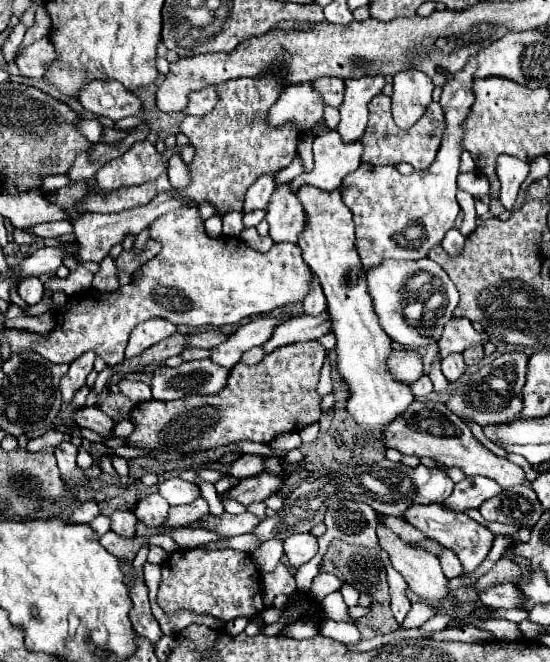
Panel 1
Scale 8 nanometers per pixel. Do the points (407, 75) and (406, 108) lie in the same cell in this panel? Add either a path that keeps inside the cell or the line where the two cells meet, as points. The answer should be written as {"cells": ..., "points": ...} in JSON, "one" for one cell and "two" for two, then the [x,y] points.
{"cells":"one","points":[[410,92]]}

